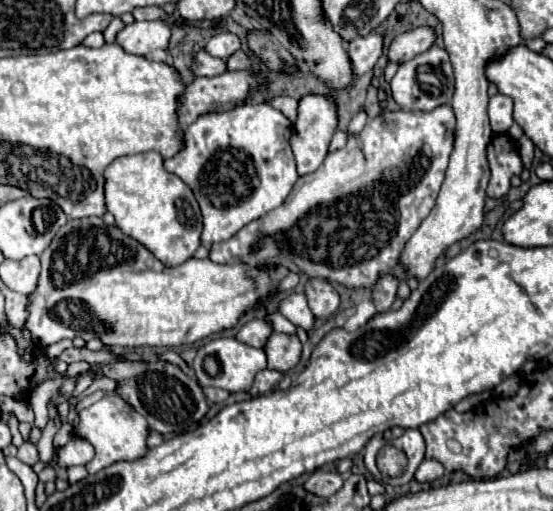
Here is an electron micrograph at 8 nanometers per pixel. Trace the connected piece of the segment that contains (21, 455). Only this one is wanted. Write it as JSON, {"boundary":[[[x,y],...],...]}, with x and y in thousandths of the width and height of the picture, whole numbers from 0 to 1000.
{"boundary":[[[42,865],[42,873],[34,873],[31,896],[34,896],[42,908],[60,912],[60,908],[71,900],[71,892],[67,892],[67,877],[63,877],[60,869],[52,869],[52,865]]]}

